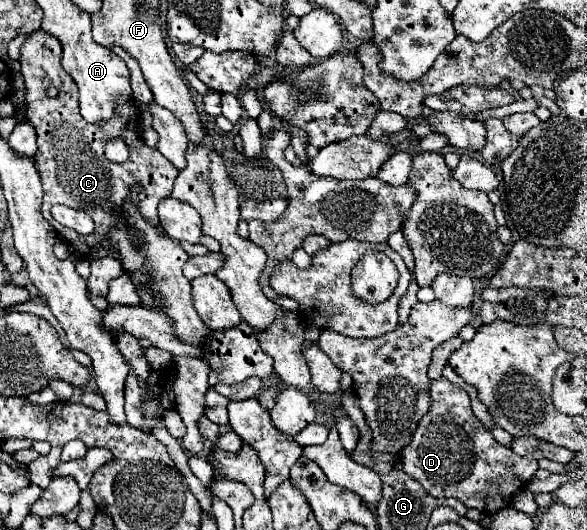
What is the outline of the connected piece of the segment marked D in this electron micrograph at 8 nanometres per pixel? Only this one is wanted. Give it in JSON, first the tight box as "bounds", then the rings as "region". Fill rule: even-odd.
{"bounds":[403,377,537,514],"region":[[[442,377],[439,380],[431,381],[429,393],[433,404],[431,404],[429,412],[423,416],[423,420],[419,422],[419,426],[413,434],[413,442],[403,452],[403,470],[413,480],[419,480],[419,484],[425,488],[425,492],[435,498],[457,498],[467,508],[475,508],[479,512],[491,512],[491,514],[499,512],[499,508],[509,508],[515,492],[525,490],[527,488],[525,484],[537,472],[537,462],[515,454],[511,448],[501,446],[491,436],[491,432],[485,430],[483,424],[475,418],[475,414],[471,410],[469,394],[465,390],[461,390],[458,385],[452,384]]]}

